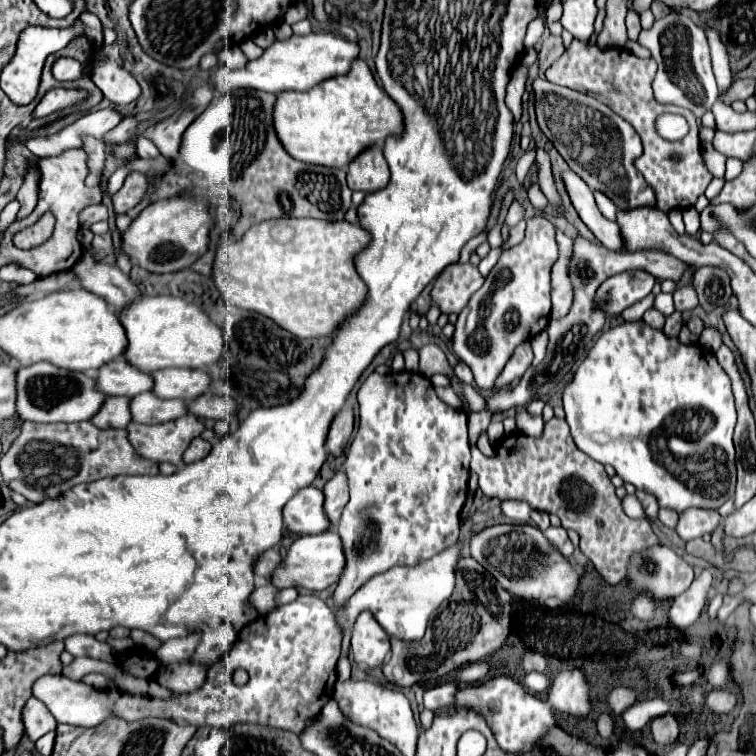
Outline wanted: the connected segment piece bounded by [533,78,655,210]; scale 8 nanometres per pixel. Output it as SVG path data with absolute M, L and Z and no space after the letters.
M537 78L533 82L533 92L537 122L543 134L553 142L569 168L579 174L591 190L607 194L621 210L655 204L651 186L645 184L643 174L635 168L635 160L641 156L643 148L639 134L629 122L611 112L611 108L597 98L551 84L545 78Z

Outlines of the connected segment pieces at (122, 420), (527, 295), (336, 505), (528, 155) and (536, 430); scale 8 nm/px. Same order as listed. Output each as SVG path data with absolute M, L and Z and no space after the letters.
M115 396L103 404L99 416L95 416L93 424L99 428L127 428L133 422L131 416L131 398Z
M543 216L527 220L525 240L503 252L485 284L461 310L451 338L453 352L473 370L479 390L491 390L513 350L547 328L551 316L551 268L557 258L555 226Z
M339 470L323 488L325 492L325 512L331 520L331 528L335 530L335 524L339 522L339 516L349 500L349 482L347 482L347 474L343 470Z
M536 148L532 149L531 151L527 150L516 165L515 173L522 186L530 167L535 162L535 156Z
M527 410L517 414L517 430L527 436L541 436L543 434L543 420L541 416L529 416Z

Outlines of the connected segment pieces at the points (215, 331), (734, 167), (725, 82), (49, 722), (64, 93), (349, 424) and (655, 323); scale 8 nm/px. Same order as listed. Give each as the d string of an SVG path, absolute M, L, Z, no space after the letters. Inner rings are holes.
M149 296L135 300L123 312L121 324L129 330L129 348L125 358L143 368L157 372L163 368L207 368L225 356L223 330L199 306L175 296Z
M727 158L727 172L725 172L725 180L733 180L741 174L743 170L743 160L739 158Z
M707 26L705 36L707 36L709 48L711 48L711 60L713 60L713 72L715 72L715 78L717 78L717 86L723 92L733 80L733 74L731 74L731 68L729 68L729 54L727 54L727 48L723 46L721 36L715 28Z
M29 698L25 708L23 708L23 726L25 726L25 734L35 742L39 740L43 734L55 730L55 718L51 716L51 712L47 712L47 706L41 704L37 698Z
M55 88L48 91L36 106L34 118L46 117L86 99L88 93L82 89Z
M345 404L341 408L341 412L333 418L333 422L329 426L327 440L325 440L325 446L327 446L331 456L337 458L337 456L345 454L345 448L347 448L347 442L351 438L351 432L353 432L353 410Z
M655 308L647 310L647 312L643 314L643 320L645 320L647 324L651 324L653 328L663 328L663 324L665 324L665 316L663 316L659 310L655 310Z

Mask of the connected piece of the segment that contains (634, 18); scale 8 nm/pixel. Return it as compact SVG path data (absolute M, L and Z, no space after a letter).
M629 10L629 12L627 12L627 32L629 32L629 38L631 38L631 40L637 40L639 32L641 32L639 14L637 14L635 10Z

